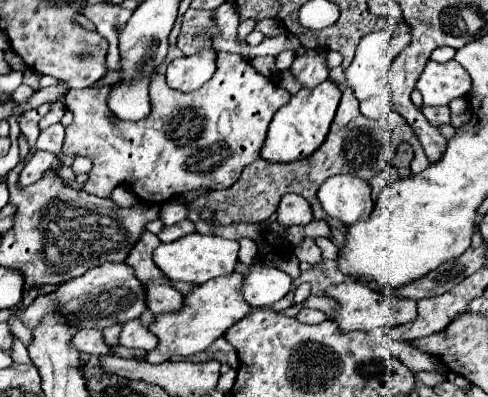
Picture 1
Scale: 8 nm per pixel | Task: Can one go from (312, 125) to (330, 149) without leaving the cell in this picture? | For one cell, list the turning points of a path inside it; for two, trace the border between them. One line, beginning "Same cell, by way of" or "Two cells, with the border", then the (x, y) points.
Two cells, with the border (262, 157), (272, 163), (289, 163), (313, 155), (314, 151), (322, 145), (328, 136), (343, 93)

